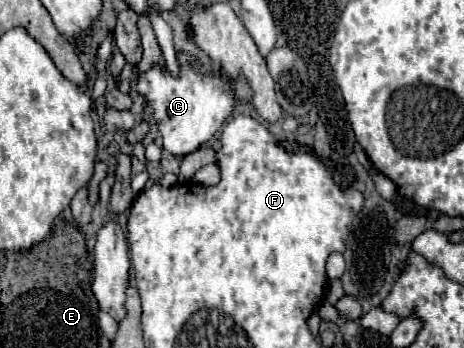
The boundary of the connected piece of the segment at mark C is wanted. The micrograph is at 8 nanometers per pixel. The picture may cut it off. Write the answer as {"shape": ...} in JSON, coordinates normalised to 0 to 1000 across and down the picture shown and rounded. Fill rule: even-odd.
{"shape":[[[388,155],[388,224],[371,224],[362,207],[349,207],[341,190],[328,201],[297,213],[293,259],[315,276],[323,310],[332,316],[332,345],[353,397],[353,431],[375,448],[405,448],[422,437],[440,408],[448,408],[470,368],[478,368],[483,345],[500,333],[504,287],[539,287],[539,247],[522,224],[496,230],[474,218],[431,213],[405,190],[409,161]]]}

